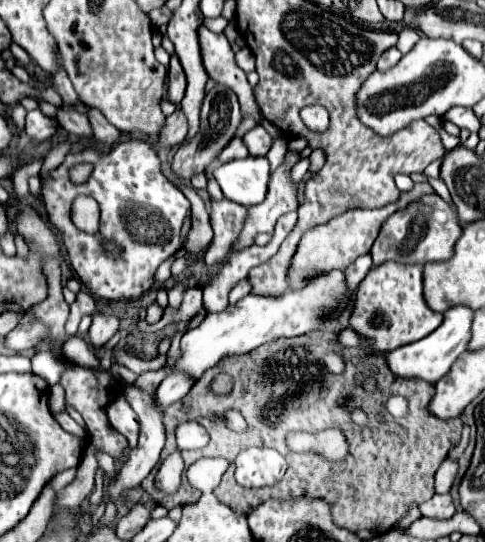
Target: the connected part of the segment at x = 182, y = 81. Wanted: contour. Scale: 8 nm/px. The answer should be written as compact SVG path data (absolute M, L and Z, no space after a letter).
M172 55L170 67L168 67L168 101L174 105L180 105L184 97L184 89L186 89L186 77L184 77L182 65L178 57Z

